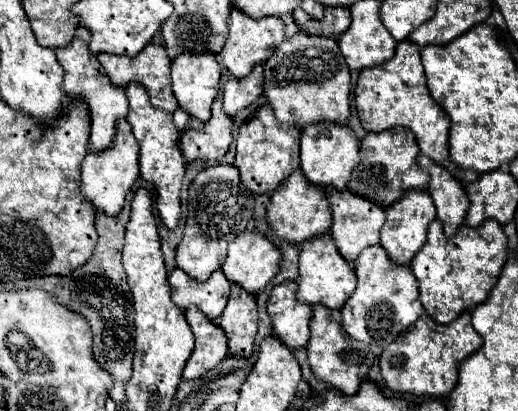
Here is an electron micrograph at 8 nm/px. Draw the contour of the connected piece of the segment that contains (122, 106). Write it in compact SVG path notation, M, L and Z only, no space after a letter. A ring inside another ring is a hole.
M78 26L74 32L74 38L68 46L56 50L56 58L60 62L60 66L64 68L64 90L68 96L82 96L88 106L90 106L90 148L100 152L106 150L112 140L114 140L114 132L116 132L116 120L126 118L128 114L128 100L124 94L124 88L116 88L110 80L108 74L104 72L104 68L100 68L100 62L96 60L96 56L92 56L92 52L88 50L90 44L90 32L84 26Z

